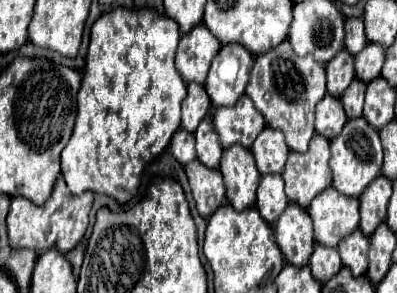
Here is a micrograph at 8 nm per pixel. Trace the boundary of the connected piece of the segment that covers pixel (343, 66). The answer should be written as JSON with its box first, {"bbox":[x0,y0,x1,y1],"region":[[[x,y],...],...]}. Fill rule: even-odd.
{"bbox":[326,49,354,97],"region":[[[342,49],[332,61],[326,63],[326,77],[328,93],[332,97],[340,97],[354,79],[354,57],[346,49]]]}

